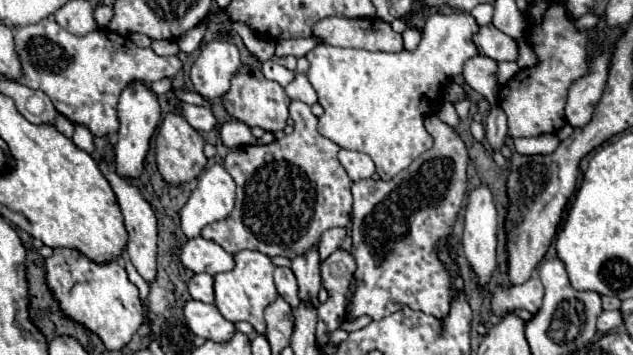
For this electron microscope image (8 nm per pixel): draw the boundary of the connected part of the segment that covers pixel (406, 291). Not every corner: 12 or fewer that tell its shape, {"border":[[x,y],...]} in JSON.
{"border":[[433,147],[353,183],[357,287],[347,321],[401,305],[449,313],[433,251],[467,191],[467,149]]}

